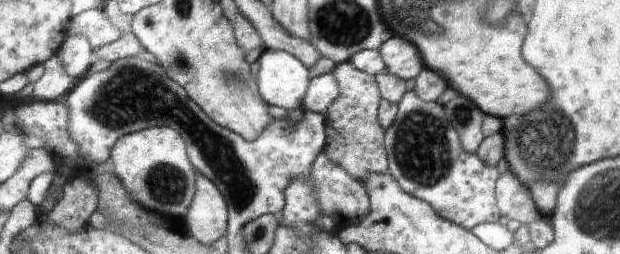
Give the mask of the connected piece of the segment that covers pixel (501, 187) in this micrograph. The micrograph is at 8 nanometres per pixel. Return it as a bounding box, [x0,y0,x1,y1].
[496,169,544,224]

